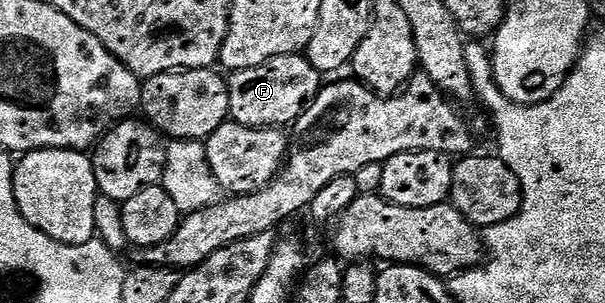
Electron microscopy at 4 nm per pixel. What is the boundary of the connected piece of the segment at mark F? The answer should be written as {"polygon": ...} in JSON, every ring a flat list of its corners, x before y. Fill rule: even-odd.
{"polygon":[[306,55,269,58,261,66,249,66,249,70,230,73,230,119,250,128,278,128,294,125,295,121,319,93,321,74,307,61],[287,124,287,125,283,125]]}

